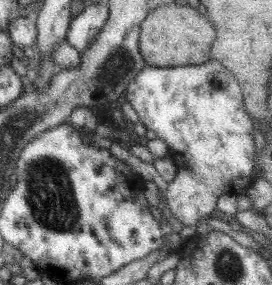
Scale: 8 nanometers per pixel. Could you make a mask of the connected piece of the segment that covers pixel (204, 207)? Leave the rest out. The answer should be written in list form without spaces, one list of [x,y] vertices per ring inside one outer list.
[[[217,60],[180,67],[154,67],[145,65],[123,92],[123,100],[130,103],[139,122],[155,132],[168,146],[172,161],[177,166],[175,178],[167,184],[166,204],[171,216],[183,226],[191,227],[201,218],[217,215],[217,197],[245,192],[256,178],[254,172],[252,118],[244,109],[242,90],[237,79]]]

